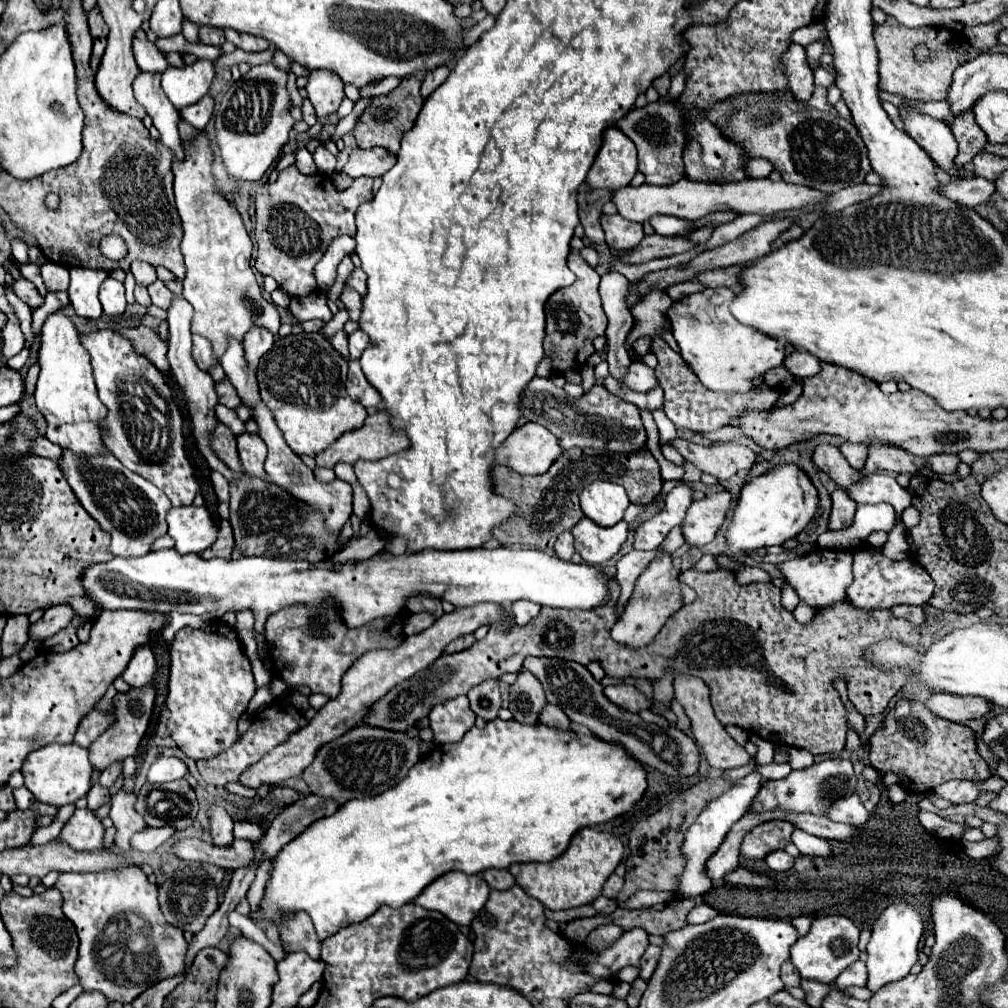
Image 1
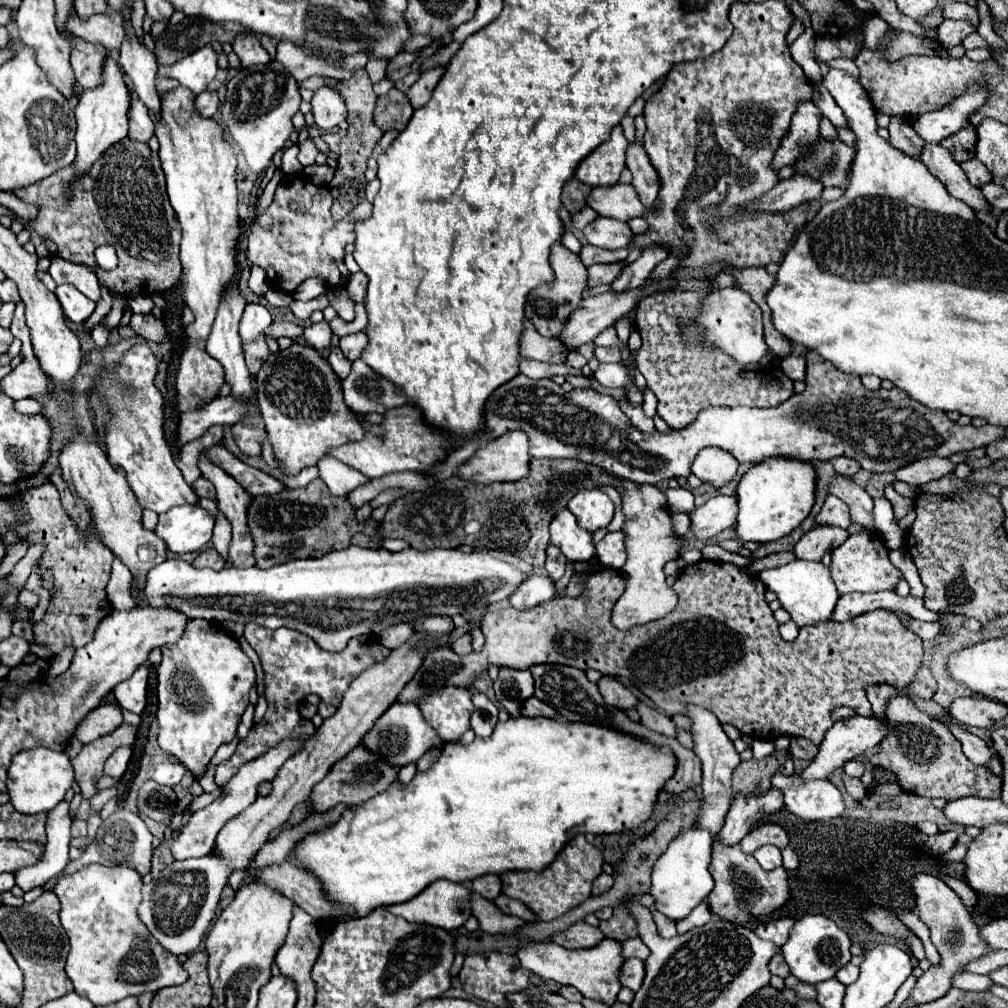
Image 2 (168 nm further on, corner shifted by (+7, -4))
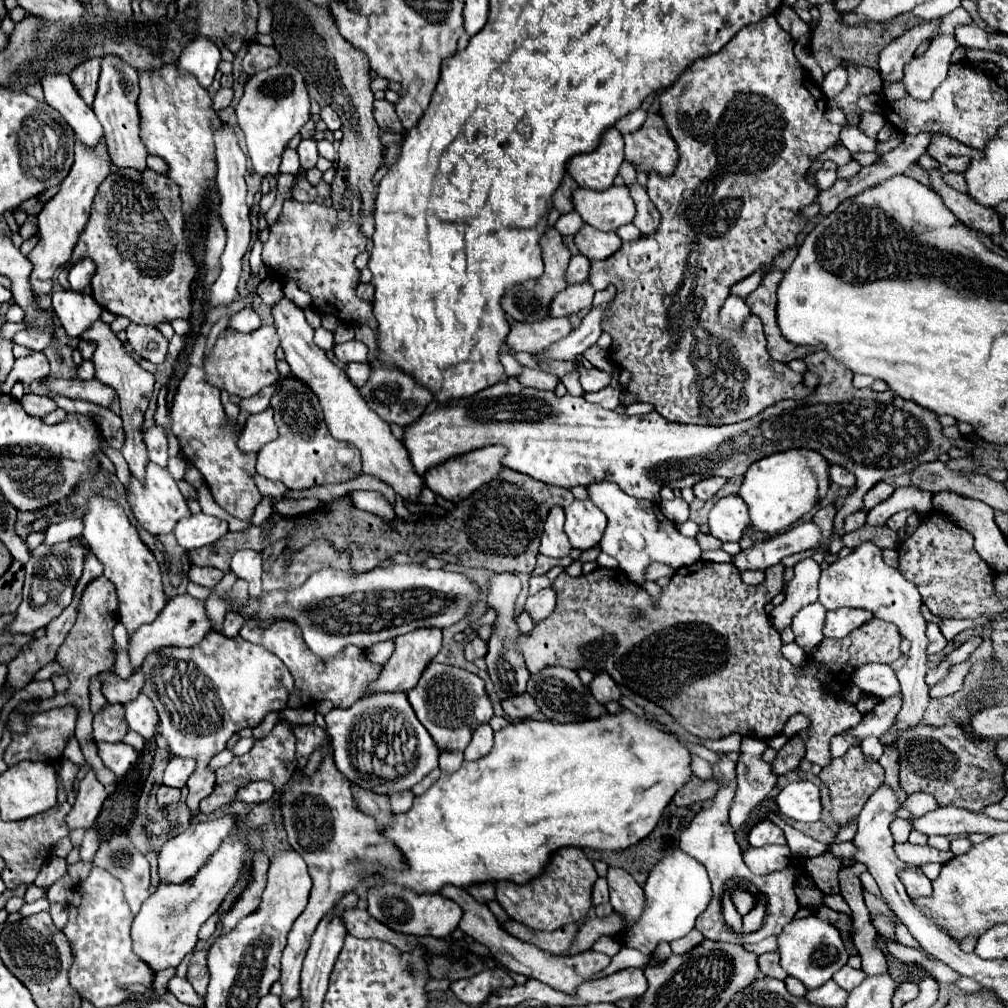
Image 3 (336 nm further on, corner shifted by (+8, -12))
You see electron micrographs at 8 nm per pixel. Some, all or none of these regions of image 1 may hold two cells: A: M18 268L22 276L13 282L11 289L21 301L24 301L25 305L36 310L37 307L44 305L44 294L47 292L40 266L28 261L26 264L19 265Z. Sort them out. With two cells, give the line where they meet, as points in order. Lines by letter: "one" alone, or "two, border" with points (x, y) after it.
A: two, border (21, 277), (23, 276), (29, 280), (43, 295)

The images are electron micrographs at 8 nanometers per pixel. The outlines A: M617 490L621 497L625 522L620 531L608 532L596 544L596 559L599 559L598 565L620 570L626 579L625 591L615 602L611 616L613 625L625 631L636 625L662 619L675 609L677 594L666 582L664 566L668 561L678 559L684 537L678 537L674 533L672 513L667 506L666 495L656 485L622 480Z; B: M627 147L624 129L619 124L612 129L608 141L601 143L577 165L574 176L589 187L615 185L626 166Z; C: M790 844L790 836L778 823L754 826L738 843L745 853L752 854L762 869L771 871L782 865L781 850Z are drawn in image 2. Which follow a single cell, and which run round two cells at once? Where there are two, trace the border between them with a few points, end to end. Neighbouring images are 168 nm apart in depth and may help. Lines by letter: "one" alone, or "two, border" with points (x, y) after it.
A: two, border (621, 530), (625, 560), (620, 570)
B: one
C: two, border (780, 850), (775, 845), (768, 843), (759, 846), (751, 853)

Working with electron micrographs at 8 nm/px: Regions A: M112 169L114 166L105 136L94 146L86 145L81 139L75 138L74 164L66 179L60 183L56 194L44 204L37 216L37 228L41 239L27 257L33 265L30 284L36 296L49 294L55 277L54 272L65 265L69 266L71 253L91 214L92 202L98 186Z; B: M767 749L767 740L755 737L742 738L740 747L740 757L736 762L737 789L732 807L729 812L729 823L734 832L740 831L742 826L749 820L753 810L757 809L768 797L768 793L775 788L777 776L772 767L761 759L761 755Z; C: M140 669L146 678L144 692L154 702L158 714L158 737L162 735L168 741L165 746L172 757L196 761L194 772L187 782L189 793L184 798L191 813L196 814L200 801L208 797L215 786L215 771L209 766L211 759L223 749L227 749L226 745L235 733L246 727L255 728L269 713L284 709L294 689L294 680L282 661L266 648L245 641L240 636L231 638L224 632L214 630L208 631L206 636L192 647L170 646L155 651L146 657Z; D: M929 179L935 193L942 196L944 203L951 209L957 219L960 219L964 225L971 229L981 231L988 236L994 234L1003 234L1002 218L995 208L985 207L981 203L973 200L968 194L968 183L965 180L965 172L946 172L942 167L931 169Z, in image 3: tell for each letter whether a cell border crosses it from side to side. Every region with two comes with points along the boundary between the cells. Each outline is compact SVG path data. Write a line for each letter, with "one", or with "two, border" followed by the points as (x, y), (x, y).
A: one
B: one
C: one
D: two, border (946, 172), (943, 175), (943, 179), (957, 190), (967, 194)

